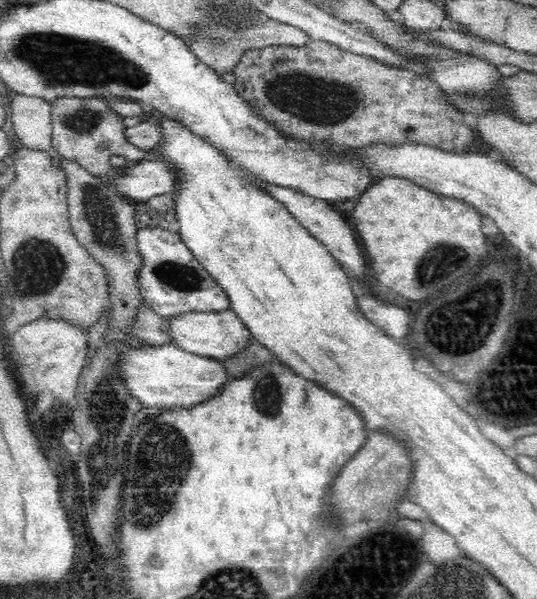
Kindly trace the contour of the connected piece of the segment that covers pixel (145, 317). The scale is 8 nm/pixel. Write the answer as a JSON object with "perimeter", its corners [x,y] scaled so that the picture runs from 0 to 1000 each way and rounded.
{"perimeter":[[[266,508],[259,514],[251,544],[244,559],[251,559],[285,578],[318,576],[318,559],[315,559],[315,536],[307,536],[307,529],[292,524],[276,509]]]}

